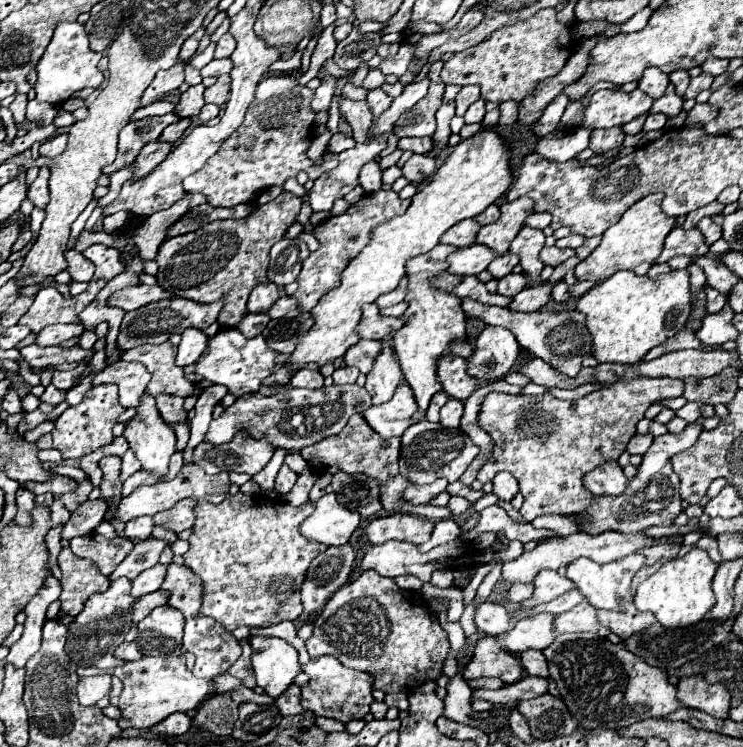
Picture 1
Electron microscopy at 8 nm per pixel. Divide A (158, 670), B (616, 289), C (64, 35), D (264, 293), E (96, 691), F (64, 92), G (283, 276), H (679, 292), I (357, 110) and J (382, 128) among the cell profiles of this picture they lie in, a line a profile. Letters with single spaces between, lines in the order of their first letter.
A
B H
C F
D
E
G
I
J

